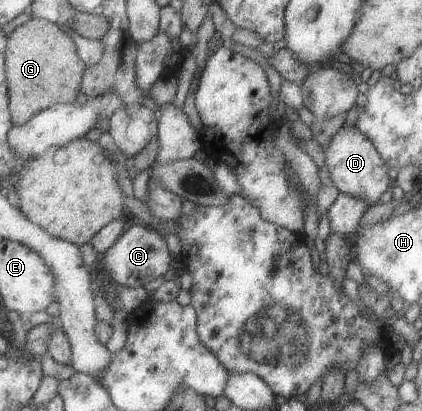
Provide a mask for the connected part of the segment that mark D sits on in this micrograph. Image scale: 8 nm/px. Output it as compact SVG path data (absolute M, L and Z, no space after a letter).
M341 127L323 148L324 165L328 169L330 179L337 191L344 195L358 197L370 207L379 203L379 199L392 185L393 181L388 178L388 167L378 155L372 142L355 127Z

